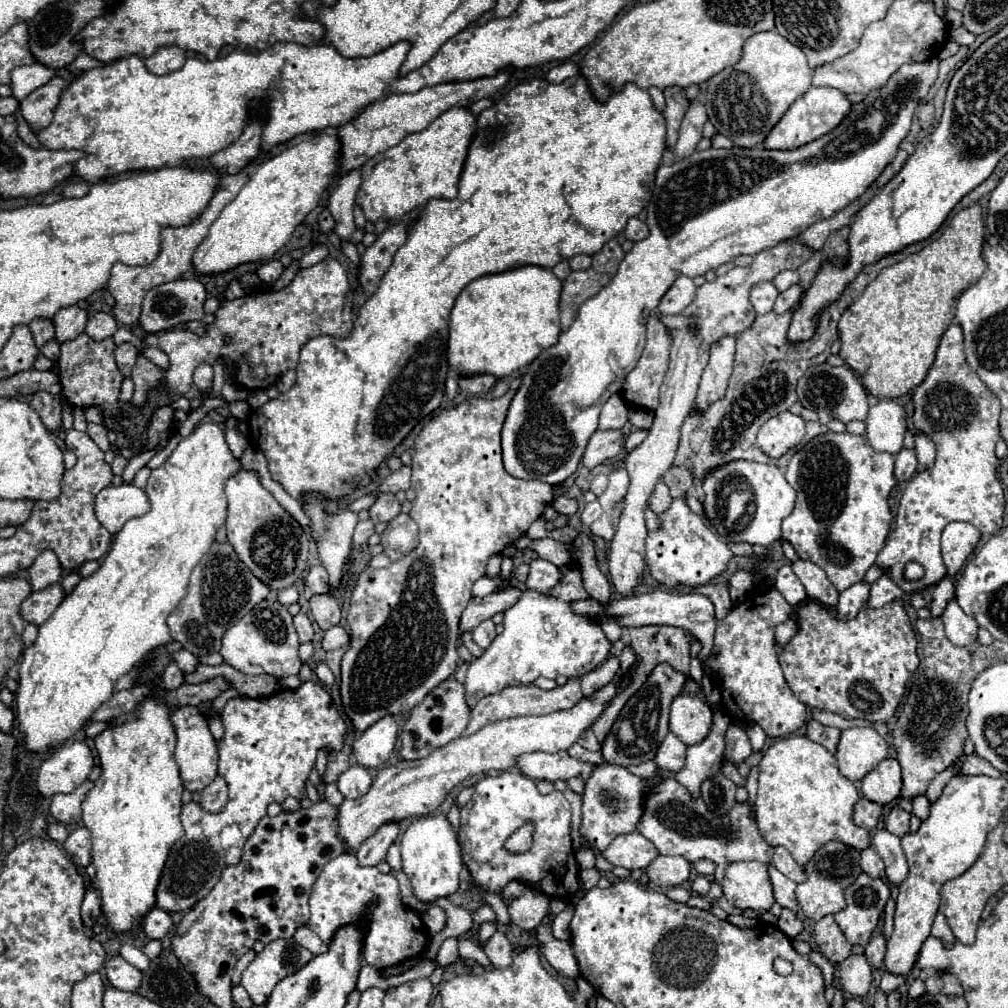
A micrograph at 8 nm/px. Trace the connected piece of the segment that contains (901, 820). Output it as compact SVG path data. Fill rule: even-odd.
M893 808L891 812L889 812L889 816L887 816L887 822L885 822L885 828L891 832L891 834L895 834L895 836L905 836L907 832L909 832L909 818L911 818L911 814L909 812L905 812L905 810L901 810L901 808Z

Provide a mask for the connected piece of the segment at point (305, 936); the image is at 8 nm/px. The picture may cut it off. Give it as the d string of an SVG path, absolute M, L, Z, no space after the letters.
M307 926L297 928L297 932L295 932L293 938L295 938L297 944L301 944L303 948L307 948L307 950L313 952L313 954L321 954L321 952L327 950L327 944L321 942L321 938L319 938L315 932L311 932Z

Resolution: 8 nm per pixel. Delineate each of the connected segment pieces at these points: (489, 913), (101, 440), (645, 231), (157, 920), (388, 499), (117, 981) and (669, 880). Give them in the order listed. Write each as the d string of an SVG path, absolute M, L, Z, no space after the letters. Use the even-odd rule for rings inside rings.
M483 904L481 908L477 908L477 910L473 912L473 920L475 920L477 924L483 924L483 922L495 922L495 912L493 912L493 908L491 908L489 904Z
M89 424L87 428L87 434L93 438L93 442L103 450L107 452L109 450L109 440L107 440L107 428L103 424Z
M631 218L627 222L627 226L625 226L625 238L633 240L633 242L639 242L639 240L643 240L647 236L649 236L649 228L647 228L645 222L641 222L639 218Z
M153 908L143 916L143 932L149 940L161 940L169 932L171 924L173 924L171 914L159 908Z
M391 492L389 494L381 494L377 498L377 502L371 506L369 514L371 514L371 520L375 524L379 524L379 522L391 522L397 514L401 514L401 504L397 502L395 494L391 494Z
M115 956L105 964L105 974L109 984L119 990L133 992L141 984L141 972L135 966L127 964L121 956Z
M657 856L647 866L647 876L657 886L683 884L691 874L691 864L683 856Z

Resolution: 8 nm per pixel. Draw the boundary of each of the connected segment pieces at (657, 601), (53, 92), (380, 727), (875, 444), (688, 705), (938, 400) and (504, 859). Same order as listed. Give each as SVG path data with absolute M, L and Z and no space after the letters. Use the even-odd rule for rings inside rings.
M653 590L649 594L641 596L629 596L619 602L611 602L607 608L603 608L597 600L581 600L573 602L573 610L577 614L589 614L601 620L603 614L609 614L617 620L619 626L645 626L645 624L657 624L657 626L677 626L687 630L691 636L695 636L703 644L703 656L709 656L713 650L713 632L715 632L715 606L713 602L703 594L683 594L677 590Z
M59 70L59 74L45 86L31 92L21 100L21 114L33 132L41 132L53 120L53 108L59 102L61 90L69 84L71 72Z
M385 716L369 726L353 744L353 756L365 768L381 768L393 752L397 740L397 724L393 716Z
M879 400L869 408L867 440L875 452L897 454L903 448L903 436L907 430L905 408L893 400Z
M679 694L671 704L669 730L687 746L705 740L711 728L711 708L695 696Z
M951 324L945 330L927 378L913 392L913 404L913 424L935 442L937 460L931 470L917 472L903 488L895 516L895 530L889 534L885 548L877 556L877 564L887 568L887 576L907 594L937 584L945 576L947 570L945 564L941 564L939 538L949 522L981 522L981 534L993 536L1003 526L1005 508L1003 486L997 480L999 460L995 456L995 444L1001 438L1001 404L981 382L977 372L969 368L959 324ZM907 562L921 564L925 576L921 580L907 580Z
M499 772L477 782L469 804L461 810L459 844L465 866L471 872L473 884L491 892L501 892L511 880L523 880L543 890L551 898L571 898L579 888L577 862L569 838L571 806L567 798L553 790L541 796L535 782L523 774ZM527 820L535 822L533 846L525 854L509 854L503 842Z

